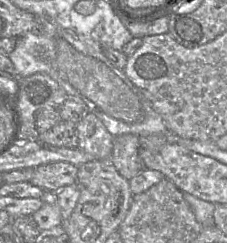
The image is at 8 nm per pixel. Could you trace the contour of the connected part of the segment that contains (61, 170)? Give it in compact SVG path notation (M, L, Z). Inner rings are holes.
M54 162L34 169L30 183L47 193L56 193L65 186L77 184L77 166L69 162Z

